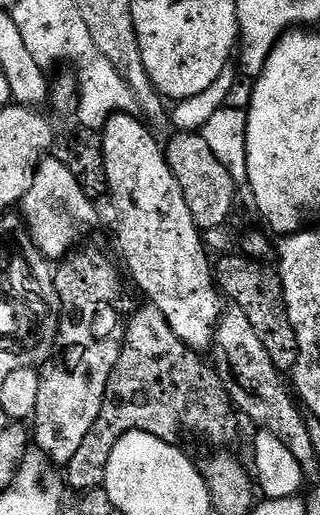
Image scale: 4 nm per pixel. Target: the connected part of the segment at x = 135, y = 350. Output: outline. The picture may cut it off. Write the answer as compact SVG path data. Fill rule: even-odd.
M149 303L143 307L133 314L132 320L130 316L127 321L118 362L110 374L110 382L106 382L106 394L102 398L102 410L98 410L98 422L90 426L90 434L86 434L82 446L78 446L74 458L70 458L66 465L66 484L69 489L83 490L103 485L110 450L114 450L114 446L128 432L154 434L154 438L162 438L167 444L176 444L183 432L197 432L212 444L228 444L236 436L238 413L220 384L215 368L201 353L192 351L180 341L178 334L170 330L166 318L162 318L160 310Z

